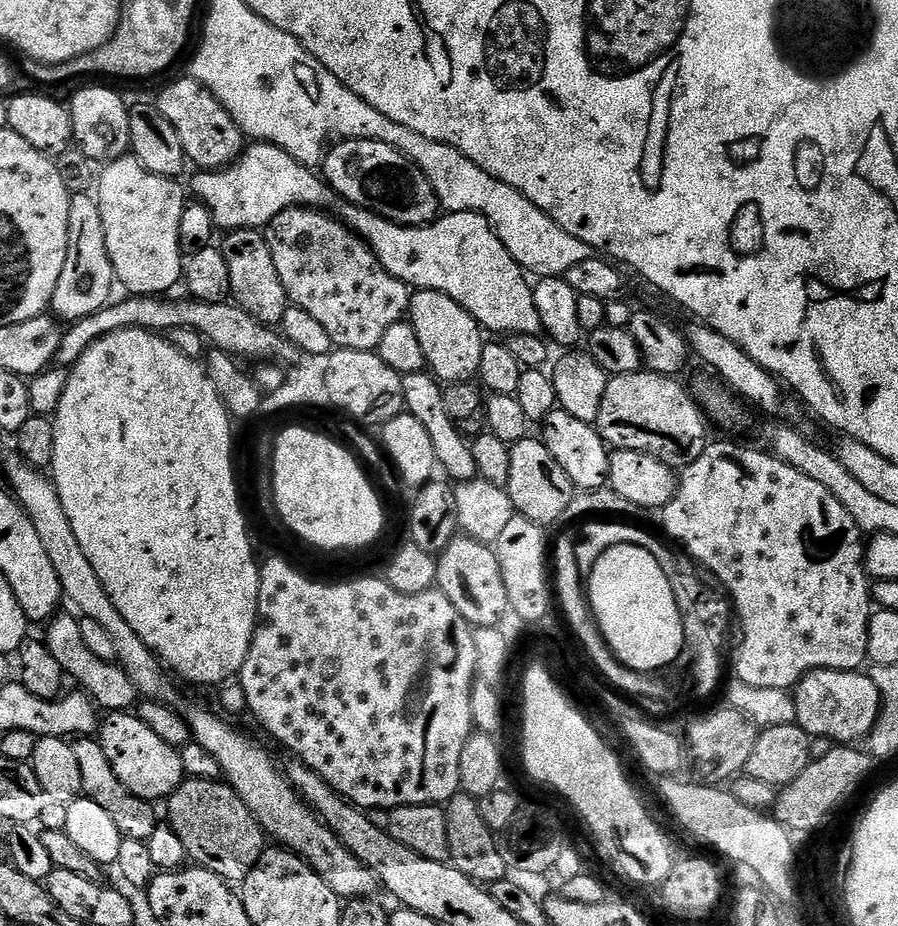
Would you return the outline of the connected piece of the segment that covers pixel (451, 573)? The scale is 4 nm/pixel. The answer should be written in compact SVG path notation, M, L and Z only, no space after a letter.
M467 534L457 535L439 553L436 561L436 584L439 591L444 592L450 602L454 602L460 617L476 628L499 625L500 619L509 615L506 582L502 582L502 570L495 551Z

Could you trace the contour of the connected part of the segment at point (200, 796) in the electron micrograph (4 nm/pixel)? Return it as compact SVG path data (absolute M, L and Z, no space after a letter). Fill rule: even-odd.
M185 779L178 785L175 792L166 801L168 807L167 823L172 825L174 834L182 838L182 846L189 857L192 856L197 865L229 882L242 882L250 870L258 862L266 847L266 833L252 815L252 811L245 806L242 798L232 788L231 784L220 780L193 780Z

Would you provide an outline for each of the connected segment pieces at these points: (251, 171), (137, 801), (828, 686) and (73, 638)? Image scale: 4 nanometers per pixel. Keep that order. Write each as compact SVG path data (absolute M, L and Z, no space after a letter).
M263 142L249 143L241 152L240 157L228 167L204 170L199 175L200 177L192 184L193 190L196 191L195 199L208 207L217 229L259 228L264 230L275 216L282 214L282 210L287 208L303 206L321 210L331 209L351 232L355 232L366 241L372 253L378 258L378 262L382 262L382 266L391 276L398 278L403 284L413 289L434 290L454 298L454 302L458 302L458 306L465 308L485 333L508 332L507 334L535 336L541 331L538 306L534 306L533 285L529 277L521 268L520 263L512 257L510 250L506 250L506 246L492 229L491 222L477 212L449 212L430 224L423 224L420 228L407 228L404 224L395 224L392 220L379 216L369 208L359 208L357 204L339 199L313 169L290 158L290 154L286 154L286 150L282 150L276 144Z
M91 735L79 737L72 744L72 749L78 757L78 766L82 769L82 793L87 800L94 802L97 806L102 806L102 810L110 814L114 826L118 826L125 840L148 841L158 823L156 812L152 809L155 807L149 801L138 798L138 794L126 790L126 786L122 786L122 778L114 774L114 766L110 766L110 762L106 759L106 750L102 750L99 739Z
M819 668L816 672L808 672L796 685L794 695L796 723L801 730L807 732L809 737L821 736L844 746L863 741L880 719L882 711L876 683L871 675L860 670L839 672L833 668Z
M63 614L53 616L47 625L48 633L43 633L42 636L50 654L54 654L58 666L62 666L65 677L69 681L77 680L81 684L77 685L91 696L93 704L99 706L105 713L135 709L138 704L138 693L130 674L126 674L126 670L119 664L103 660L98 658L98 654L93 654L90 646L86 646L86 641L82 638L80 620L75 615L72 616Z

